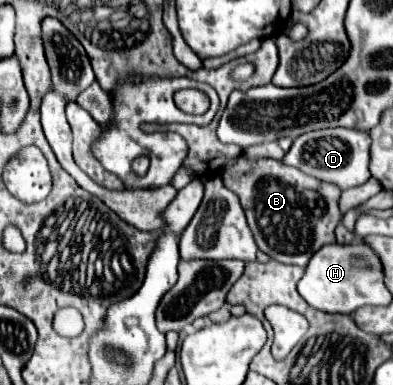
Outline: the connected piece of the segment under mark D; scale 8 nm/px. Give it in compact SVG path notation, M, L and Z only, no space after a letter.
M326 128L326 130L312 130L298 136L282 162L300 168L308 176L314 176L322 182L336 184L340 190L348 190L360 186L370 178L368 150L370 150L370 136L366 132L348 130L348 128Z

